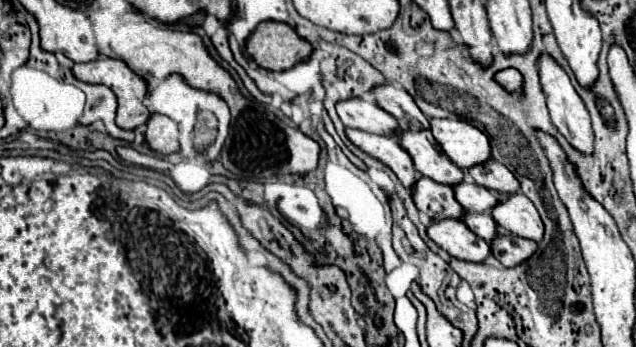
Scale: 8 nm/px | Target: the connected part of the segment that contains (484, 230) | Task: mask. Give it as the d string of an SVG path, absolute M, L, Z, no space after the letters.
M465 212L461 220L465 222L465 226L469 226L473 234L483 238L485 242L491 242L497 236L497 224L493 222L493 216L489 212L481 212L481 214Z

